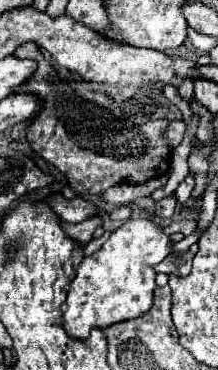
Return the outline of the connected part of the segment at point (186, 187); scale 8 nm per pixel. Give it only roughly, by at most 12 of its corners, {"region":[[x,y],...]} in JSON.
{"region":[[189,172],[187,178],[175,190],[181,206],[189,204],[195,178]]}

